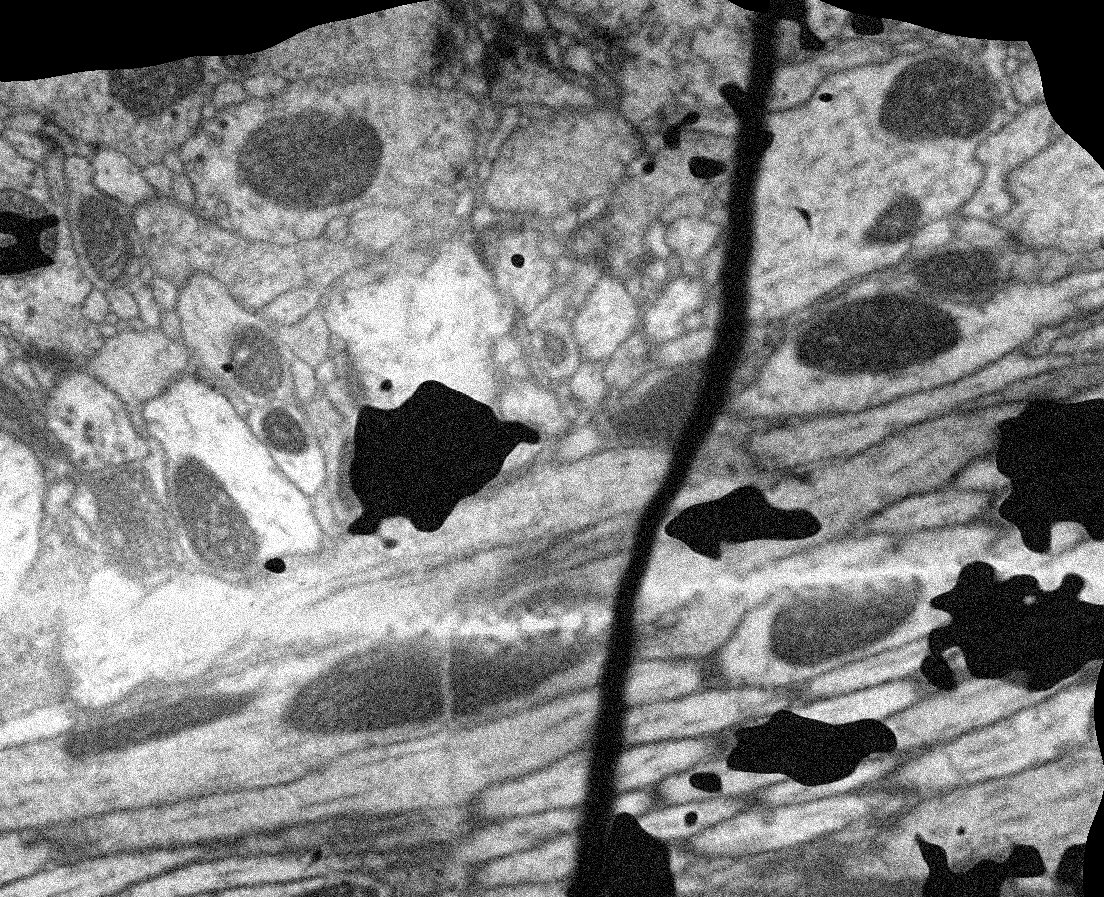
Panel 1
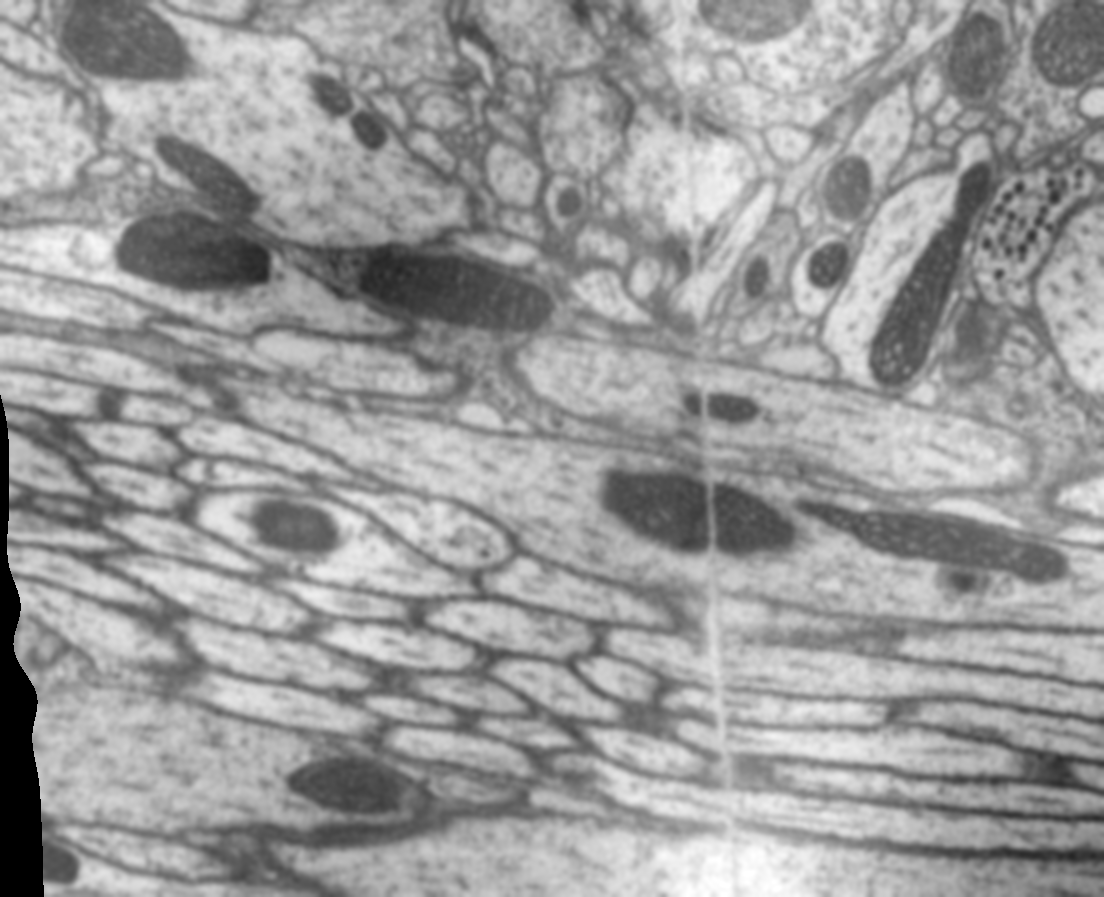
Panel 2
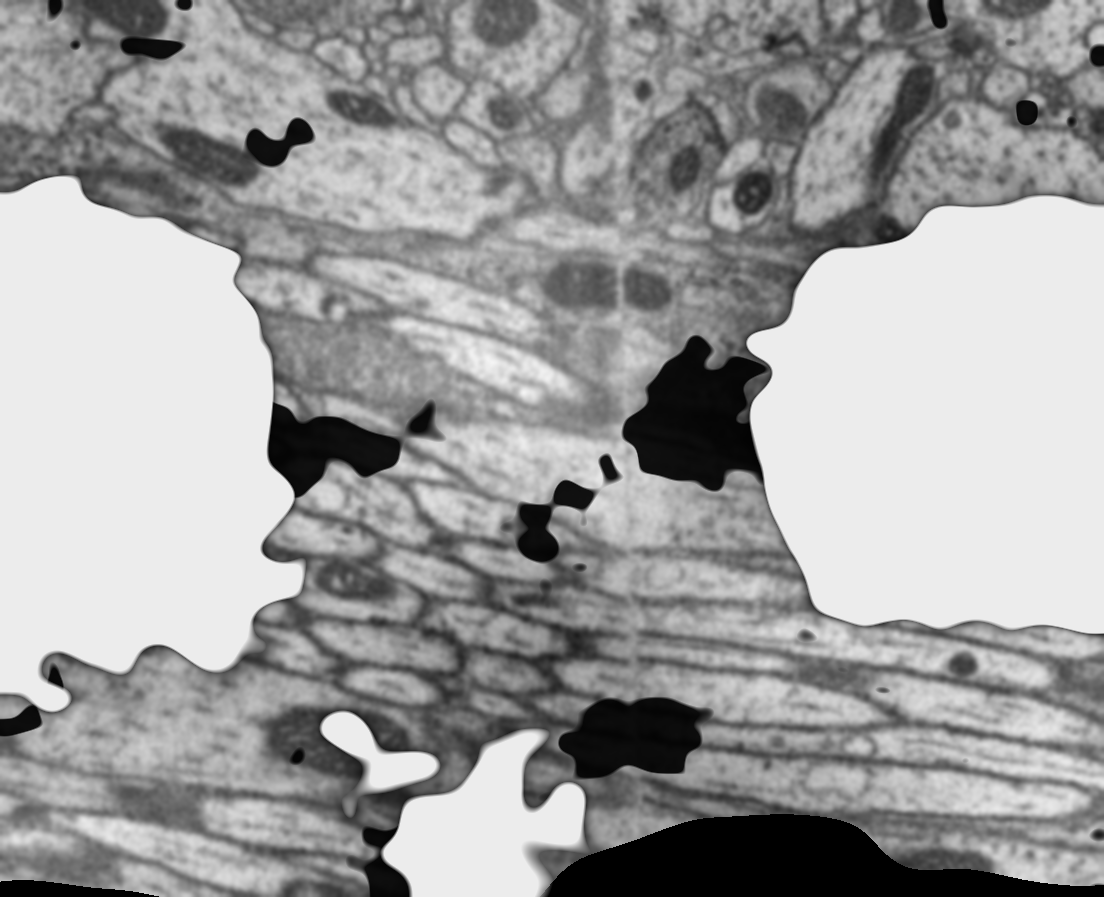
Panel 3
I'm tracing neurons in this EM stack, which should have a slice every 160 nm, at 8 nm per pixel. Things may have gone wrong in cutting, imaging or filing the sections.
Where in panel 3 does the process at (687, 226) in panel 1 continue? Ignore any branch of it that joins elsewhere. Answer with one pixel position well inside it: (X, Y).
(415, 52)

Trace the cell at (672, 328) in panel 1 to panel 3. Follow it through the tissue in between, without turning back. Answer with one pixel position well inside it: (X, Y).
(348, 60)

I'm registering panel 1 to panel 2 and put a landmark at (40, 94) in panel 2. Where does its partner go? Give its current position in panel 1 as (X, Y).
(1014, 161)

